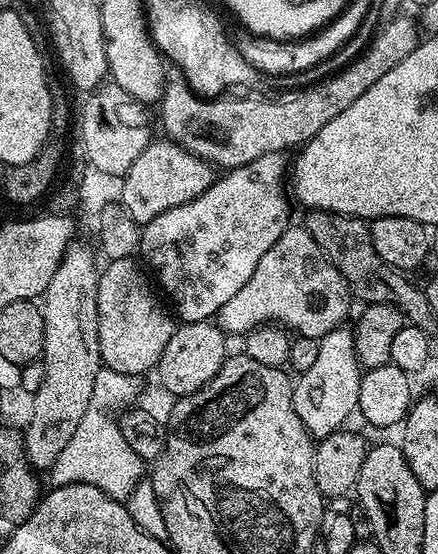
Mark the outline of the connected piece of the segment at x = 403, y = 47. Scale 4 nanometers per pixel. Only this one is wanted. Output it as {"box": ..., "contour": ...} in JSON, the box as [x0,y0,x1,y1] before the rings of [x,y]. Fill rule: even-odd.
{"box":[157,18,421,169],"contour":[[[391,18],[376,33],[375,40],[340,75],[325,80],[320,87],[308,85],[303,90],[283,93],[280,99],[243,95],[247,93],[236,94],[239,95],[236,99],[200,97],[186,82],[168,82],[163,88],[163,98],[157,104],[159,119],[163,122],[162,134],[216,169],[249,165],[249,161],[257,161],[257,157],[265,157],[265,153],[287,153],[290,147],[302,148],[314,135],[321,133],[337,113],[345,113],[365,89],[377,85],[393,65],[401,65],[401,61],[419,46],[421,31],[416,20]]]}

